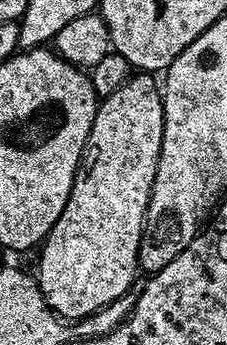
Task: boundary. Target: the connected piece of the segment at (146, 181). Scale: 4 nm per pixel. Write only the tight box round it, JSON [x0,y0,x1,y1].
[38,73,163,321]

